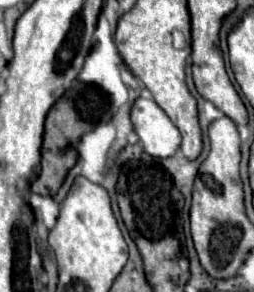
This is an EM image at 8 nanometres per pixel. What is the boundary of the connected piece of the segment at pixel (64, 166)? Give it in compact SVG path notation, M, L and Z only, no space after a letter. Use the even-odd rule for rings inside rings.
M77 81L73 89L69 89L49 111L47 121L45 121L45 137L43 137L43 159L41 159L41 175L39 179L31 185L31 191L39 195L51 195L57 193L67 177L67 173L75 167L77 163L77 143L81 137L97 127L99 121L111 121L113 111L109 97L99 89L99 87L87 87Z

